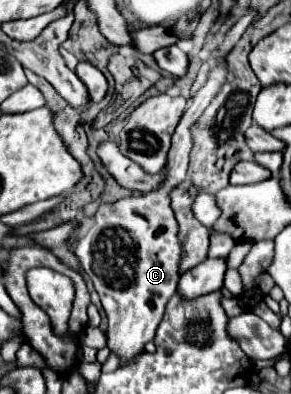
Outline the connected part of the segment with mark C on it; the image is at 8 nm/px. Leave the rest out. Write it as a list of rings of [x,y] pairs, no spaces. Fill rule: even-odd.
[[[225,63],[211,71],[205,87],[197,93],[191,107],[183,113],[181,123],[173,133],[167,165],[163,169],[165,181],[161,183],[161,187],[147,193],[123,197],[109,205],[101,205],[93,217],[93,225],[77,241],[75,255],[79,257],[85,273],[89,275],[101,297],[101,305],[109,319],[107,345],[111,351],[121,355],[121,365],[127,365],[137,353],[143,351],[143,345],[153,339],[155,329],[163,319],[165,305],[175,295],[179,281],[177,265],[181,257],[181,245],[177,241],[177,221],[169,207],[169,191],[177,183],[185,181],[189,151],[193,145],[189,125],[193,125],[207,109],[223,81]]]

